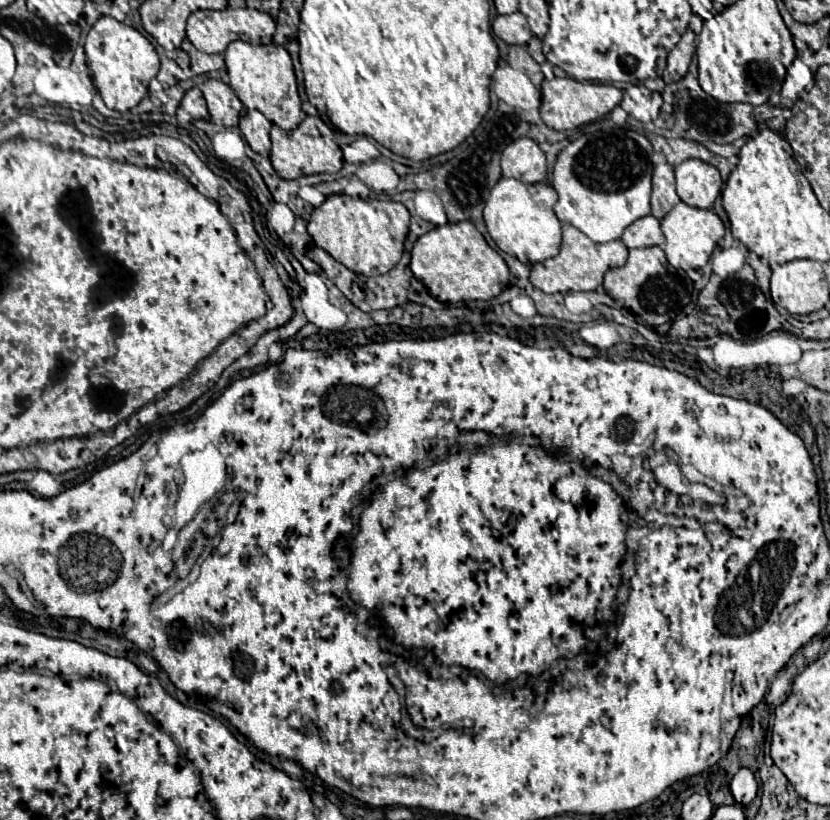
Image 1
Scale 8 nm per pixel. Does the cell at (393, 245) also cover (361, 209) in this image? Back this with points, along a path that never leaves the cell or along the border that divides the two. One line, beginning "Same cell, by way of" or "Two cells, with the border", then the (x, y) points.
Same cell, by way of (392, 245), (384, 232)

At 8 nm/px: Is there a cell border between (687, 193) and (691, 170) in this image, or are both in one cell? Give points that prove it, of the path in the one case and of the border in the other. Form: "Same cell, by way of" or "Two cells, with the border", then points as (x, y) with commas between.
Same cell, by way of (679, 176)

